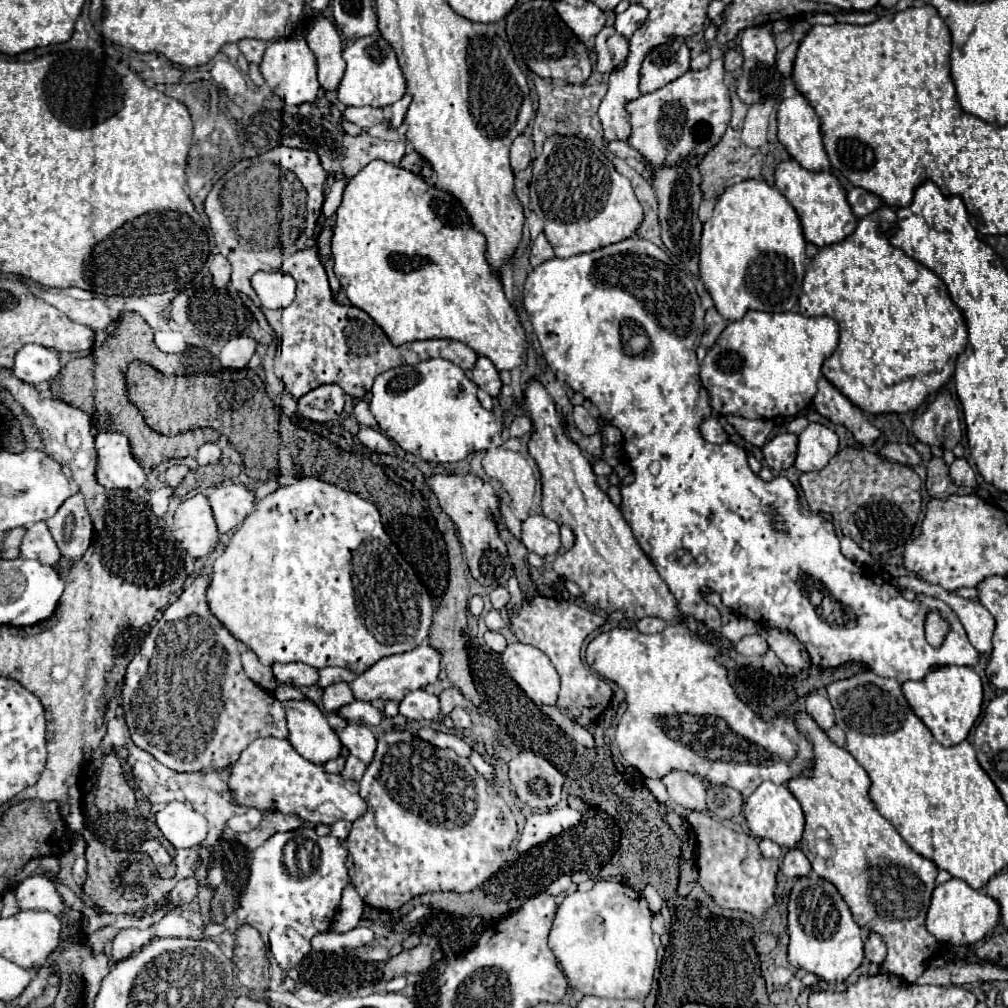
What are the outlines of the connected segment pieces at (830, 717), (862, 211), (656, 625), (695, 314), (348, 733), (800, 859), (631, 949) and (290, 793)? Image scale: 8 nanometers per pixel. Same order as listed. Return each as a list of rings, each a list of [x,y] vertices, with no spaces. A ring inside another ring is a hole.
[[[810,694],[806,698],[806,712],[814,718],[814,722],[824,730],[828,732],[832,726],[834,726],[834,710],[828,702],[826,696],[820,696],[820,694]]]
[[[848,188],[848,202],[854,208],[854,214],[858,218],[874,212],[874,208],[882,206],[882,200],[878,196],[874,196],[872,192],[866,192],[862,188]]]
[[[642,618],[642,620],[638,622],[638,630],[644,632],[644,634],[660,632],[664,626],[666,626],[666,622],[664,622],[662,618]]]
[[[632,236],[632,238],[626,238],[622,242],[598,248],[598,250],[588,252],[588,254],[578,254],[578,256],[564,258],[564,260],[562,258],[550,258],[550,260],[542,262],[540,266],[536,266],[528,274],[528,278],[524,282],[524,308],[526,308],[528,316],[530,316],[532,328],[534,328],[536,336],[538,336],[538,340],[540,340],[540,346],[542,346],[542,352],[544,352],[544,358],[548,362],[550,370],[558,376],[558,380],[570,384],[570,388],[574,392],[580,392],[586,400],[590,400],[600,410],[602,420],[606,420],[608,424],[616,426],[622,432],[622,436],[624,436],[622,448],[624,448],[624,454],[628,458],[628,464],[634,470],[636,480],[634,480],[634,484],[622,486],[622,506],[620,506],[620,510],[622,510],[624,518],[628,520],[628,524],[632,526],[632,532],[634,532],[640,548],[648,554],[654,568],[664,578],[670,592],[674,594],[682,618],[692,616],[696,622],[702,622],[706,628],[720,630],[720,614],[718,614],[718,610],[704,600],[704,588],[708,588],[708,590],[714,590],[722,598],[724,606],[732,608],[734,614],[742,614],[742,616],[746,616],[746,618],[750,618],[750,620],[754,620],[758,624],[764,624],[764,626],[776,626],[776,628],[782,628],[782,630],[788,628],[788,632],[792,632],[806,646],[812,664],[820,666],[820,668],[836,668],[836,666],[842,666],[846,662],[860,662],[860,664],[866,664],[878,676],[894,678],[898,682],[908,682],[908,680],[924,680],[930,670],[940,668],[940,666],[952,666],[952,664],[954,666],[974,666],[974,664],[978,664],[980,652],[968,642],[964,626],[960,624],[958,616],[952,612],[952,608],[946,602],[942,602],[942,600],[938,600],[934,596],[926,596],[926,594],[916,594],[914,600],[906,600],[900,594],[900,590],[896,586],[892,586],[888,580],[884,580],[882,576],[876,576],[866,566],[858,566],[856,562],[842,556],[842,552],[838,548],[840,540],[836,536],[834,524],[830,520],[818,516],[818,514],[812,514],[810,510],[804,510],[800,506],[798,492],[790,484],[788,478],[778,476],[778,478],[770,480],[770,482],[764,482],[760,476],[756,476],[750,470],[748,452],[744,448],[734,446],[734,444],[706,444],[706,440],[702,440],[698,436],[698,424],[702,422],[702,416],[708,416],[712,412],[712,408],[708,404],[706,388],[702,388],[700,378],[698,378],[700,366],[696,362],[698,324],[704,324],[704,308],[700,304],[700,298],[696,294],[696,288],[694,288],[694,282],[692,282],[690,274],[680,270],[664,250],[660,250],[656,244],[652,244],[648,240]],[[626,320],[632,320],[632,322],[636,322],[638,326],[644,328],[646,336],[650,338],[650,348],[646,352],[636,354],[636,356],[626,354],[624,342],[622,342],[622,324]],[[652,462],[660,462],[660,474],[658,476],[654,476],[650,472]],[[930,608],[942,610],[942,614],[946,616],[946,620],[952,626],[950,634],[946,636],[944,644],[938,650],[932,648],[924,638],[924,614]]]
[[[346,722],[344,728],[334,730],[338,740],[342,742],[342,746],[346,750],[350,750],[350,754],[354,754],[356,758],[360,758],[362,762],[370,762],[370,756],[374,756],[374,734],[368,726],[362,724],[354,724],[354,722]]]
[[[788,850],[780,864],[780,870],[786,878],[802,878],[810,872],[810,862],[800,850]]]
[[[600,880],[588,892],[568,894],[558,906],[550,930],[550,950],[560,962],[568,984],[582,994],[644,1000],[658,962],[650,924],[652,912],[642,894],[622,882]]]
[[[256,738],[240,754],[230,766],[228,790],[240,806],[256,808],[260,812],[294,814],[310,824],[332,826],[338,820],[354,822],[366,812],[366,802],[358,794],[358,782],[326,772],[322,764],[302,758],[288,740],[276,738]]]

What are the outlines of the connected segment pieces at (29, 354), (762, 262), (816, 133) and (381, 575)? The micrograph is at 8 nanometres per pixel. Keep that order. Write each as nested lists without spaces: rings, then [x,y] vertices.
[[[26,344],[16,354],[12,370],[26,384],[52,380],[60,372],[58,352],[52,348],[44,348],[40,344]]]
[[[744,180],[724,190],[700,240],[700,278],[726,320],[742,320],[748,310],[788,312],[798,306],[804,280],[806,240],[798,214],[764,180]]]
[[[796,94],[792,98],[786,98],[778,106],[778,140],[786,146],[790,156],[800,162],[806,170],[830,170],[830,162],[826,156],[826,150],[822,146],[822,134],[820,134],[820,118],[810,106],[808,98],[804,94]]]
[[[298,478],[296,482],[278,488],[276,492],[268,494],[266,498],[256,502],[254,512],[242,522],[242,526],[234,532],[232,540],[228,542],[224,554],[214,562],[214,576],[208,588],[208,606],[210,612],[226,626],[226,630],[240,642],[244,642],[266,666],[272,666],[274,662],[280,664],[290,664],[290,662],[304,662],[312,668],[324,668],[324,666],[340,666],[356,676],[366,672],[370,666],[374,666],[378,660],[392,656],[392,654],[402,654],[408,650],[414,650],[420,646],[432,628],[432,616],[434,616],[434,598],[428,592],[428,588],[420,582],[412,566],[402,558],[398,552],[396,544],[392,544],[390,536],[386,534],[378,508],[360,498],[358,494],[346,492],[334,484],[322,482],[318,478]]]

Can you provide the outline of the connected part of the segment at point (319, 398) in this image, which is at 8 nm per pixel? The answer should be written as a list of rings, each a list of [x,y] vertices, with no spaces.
[[[324,384],[298,400],[298,412],[314,422],[338,420],[344,408],[344,392],[336,384]]]

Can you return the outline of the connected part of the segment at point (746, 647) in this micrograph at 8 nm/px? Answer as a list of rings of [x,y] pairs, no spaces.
[[[750,634],[750,636],[744,636],[734,648],[742,656],[762,656],[768,650],[768,644],[760,634]]]

